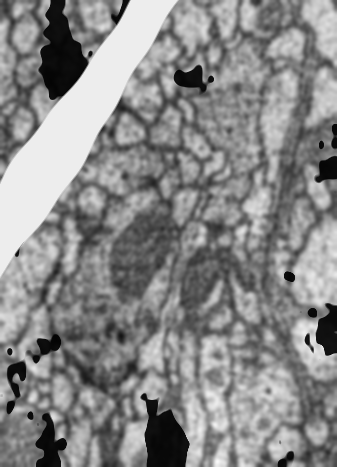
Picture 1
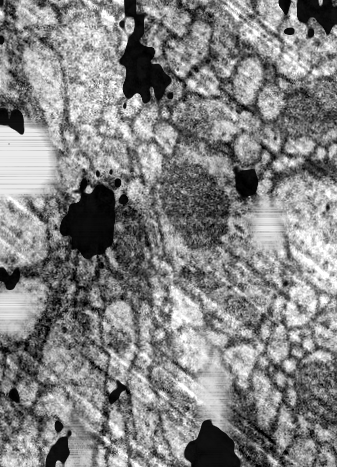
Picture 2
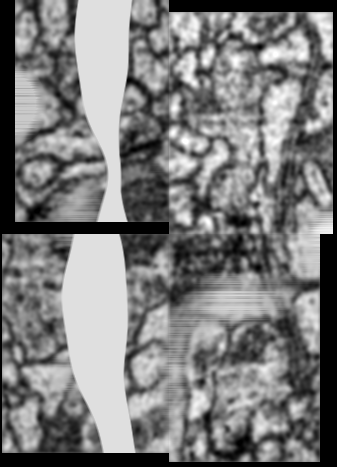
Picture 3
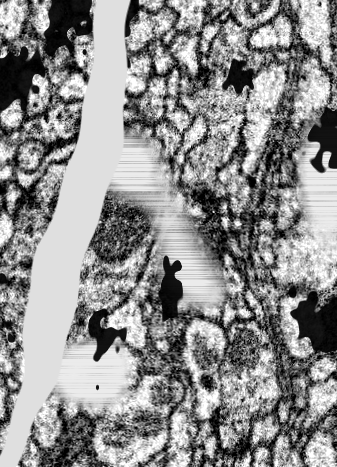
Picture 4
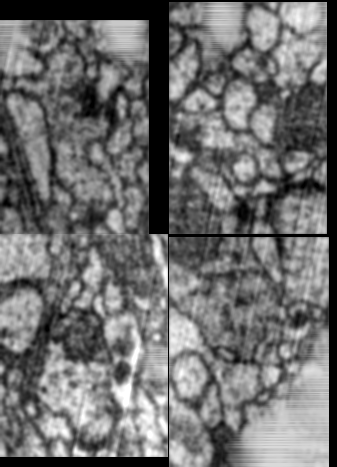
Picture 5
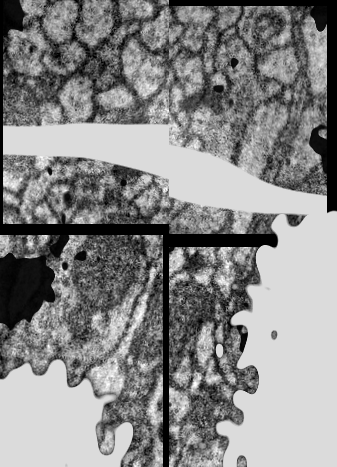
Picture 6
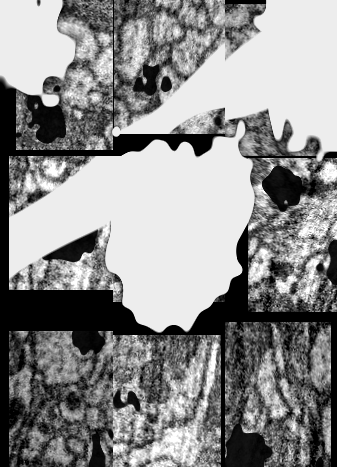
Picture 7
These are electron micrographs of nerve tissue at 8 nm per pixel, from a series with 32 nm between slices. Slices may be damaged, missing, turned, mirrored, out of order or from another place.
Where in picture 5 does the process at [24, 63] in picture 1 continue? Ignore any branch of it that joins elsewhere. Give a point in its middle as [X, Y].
[260, 68]

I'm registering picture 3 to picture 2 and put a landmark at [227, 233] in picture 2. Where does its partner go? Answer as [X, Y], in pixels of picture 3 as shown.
[50, 251]

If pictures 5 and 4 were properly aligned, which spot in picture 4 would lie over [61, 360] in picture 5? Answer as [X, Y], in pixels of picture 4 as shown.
[260, 370]

